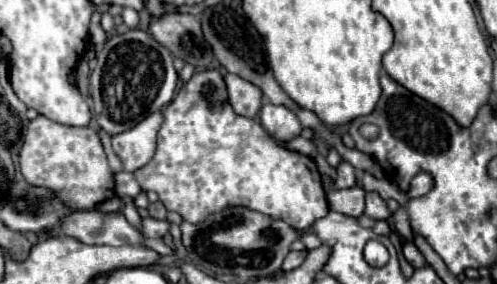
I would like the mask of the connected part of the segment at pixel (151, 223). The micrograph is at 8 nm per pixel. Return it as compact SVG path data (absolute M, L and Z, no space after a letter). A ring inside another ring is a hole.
M145 218L143 220L143 234L149 238L163 238L169 232L169 222L167 220L155 220L155 218Z

